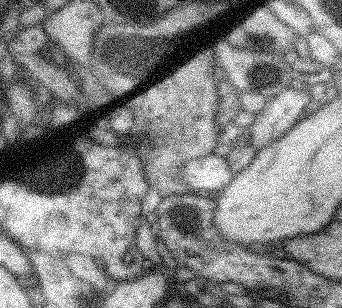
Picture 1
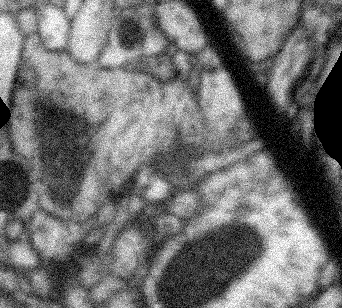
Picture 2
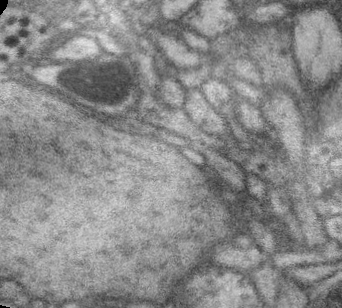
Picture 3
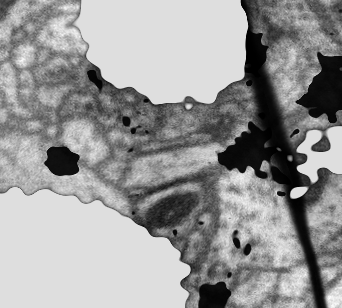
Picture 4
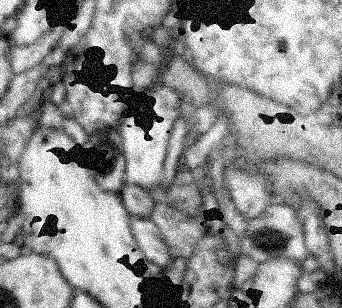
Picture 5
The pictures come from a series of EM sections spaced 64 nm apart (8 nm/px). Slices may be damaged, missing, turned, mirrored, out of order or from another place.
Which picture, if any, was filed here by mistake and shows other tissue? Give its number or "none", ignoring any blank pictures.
3

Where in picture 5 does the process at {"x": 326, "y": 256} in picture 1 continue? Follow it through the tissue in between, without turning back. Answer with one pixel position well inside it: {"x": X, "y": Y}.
{"x": 24, "y": 299}

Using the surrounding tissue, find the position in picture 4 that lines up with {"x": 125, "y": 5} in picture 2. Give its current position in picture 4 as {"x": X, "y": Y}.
{"x": 63, "y": 67}

